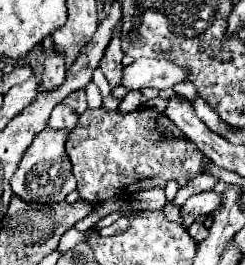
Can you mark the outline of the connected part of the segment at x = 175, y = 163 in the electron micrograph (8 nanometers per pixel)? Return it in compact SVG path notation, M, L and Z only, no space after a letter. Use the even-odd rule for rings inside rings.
M87 109L81 113L79 123L67 135L67 155L73 163L77 177L77 191L81 199L89 203L101 203L107 199L127 199L139 189L165 187L169 179L177 179L179 185L187 183L187 177L195 177L203 171L207 159L179 131L163 113L153 109L141 109L131 113Z

